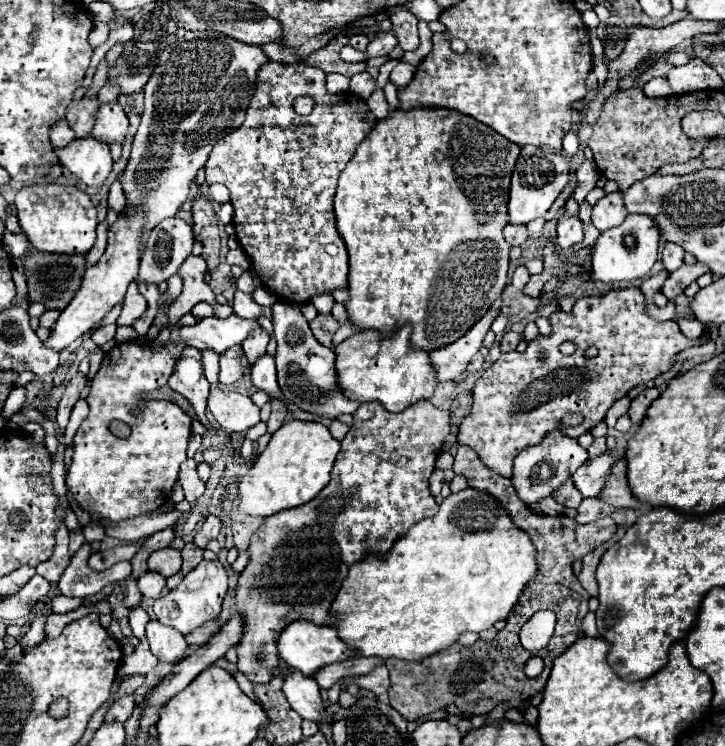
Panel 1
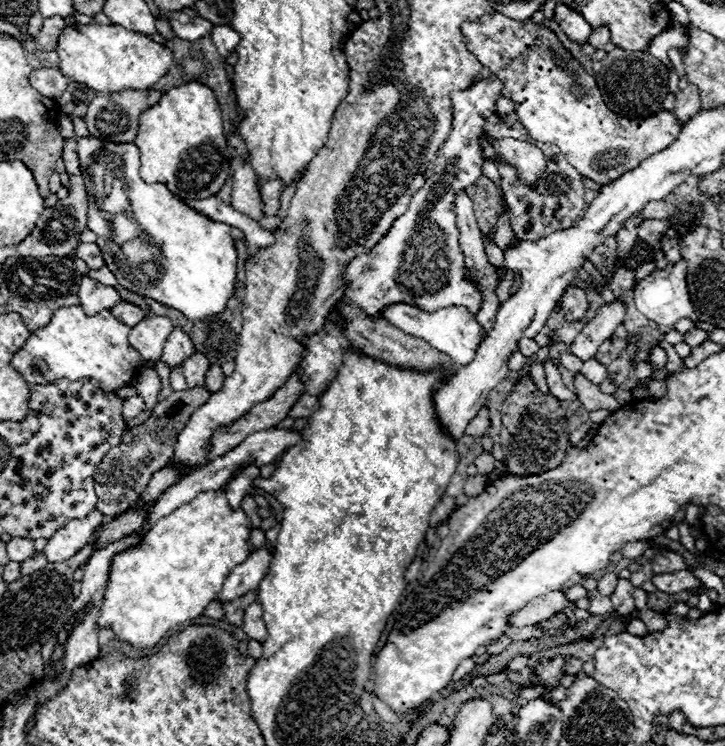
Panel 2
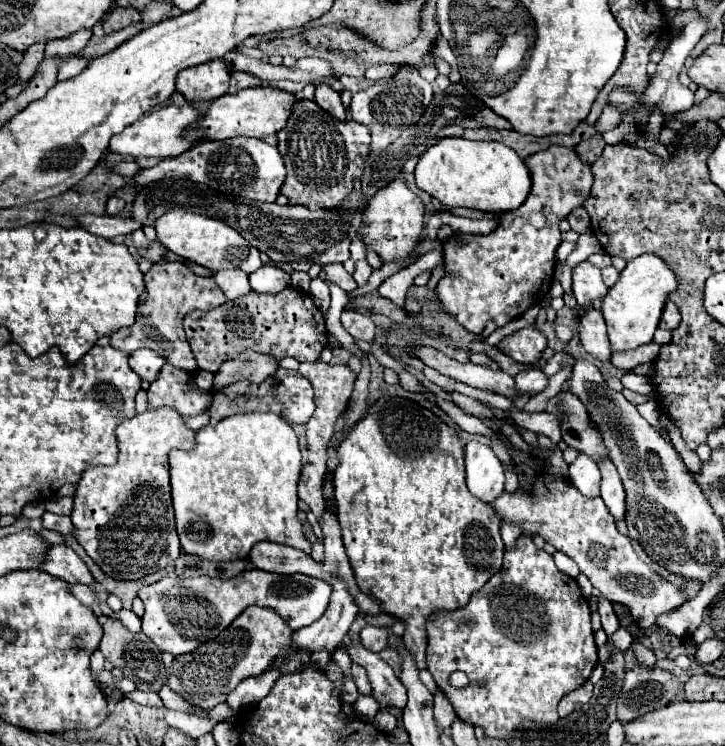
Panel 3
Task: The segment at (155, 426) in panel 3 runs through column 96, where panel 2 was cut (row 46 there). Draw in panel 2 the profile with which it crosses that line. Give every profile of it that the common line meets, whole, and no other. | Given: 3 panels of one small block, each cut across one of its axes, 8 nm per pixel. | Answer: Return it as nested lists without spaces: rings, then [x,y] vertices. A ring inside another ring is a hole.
[[[494,12],[478,18],[476,22],[464,22],[462,34],[466,36],[466,48],[476,56],[476,60],[482,66],[486,66],[498,80],[502,80],[504,84],[502,96],[514,102],[514,112],[518,114],[522,126],[526,126],[530,138],[556,144],[566,156],[566,160],[582,176],[594,180],[600,186],[610,184],[612,180],[620,178],[624,172],[634,170],[648,156],[668,148],[684,128],[684,122],[680,122],[676,114],[668,110],[660,110],[658,114],[644,120],[630,120],[614,114],[604,104],[594,76],[588,74],[584,66],[570,54],[570,50],[562,46],[562,42],[552,30],[548,30],[544,24],[534,24],[532,18],[520,22],[500,12]]]

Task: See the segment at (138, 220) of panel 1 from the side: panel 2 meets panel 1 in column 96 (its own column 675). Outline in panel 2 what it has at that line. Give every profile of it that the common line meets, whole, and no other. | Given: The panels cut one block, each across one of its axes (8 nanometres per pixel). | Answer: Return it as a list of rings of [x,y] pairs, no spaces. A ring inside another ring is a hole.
[[[680,258],[676,264],[666,266],[660,272],[652,272],[644,280],[640,280],[638,286],[634,288],[634,304],[636,304],[636,308],[648,320],[654,320],[656,324],[666,326],[666,328],[674,328],[674,324],[680,318],[686,318],[686,316],[695,323],[698,322],[699,319],[692,310],[692,302],[690,302],[690,294],[688,294],[688,286],[686,286],[686,270],[688,270],[688,264],[686,264],[684,258]]]

